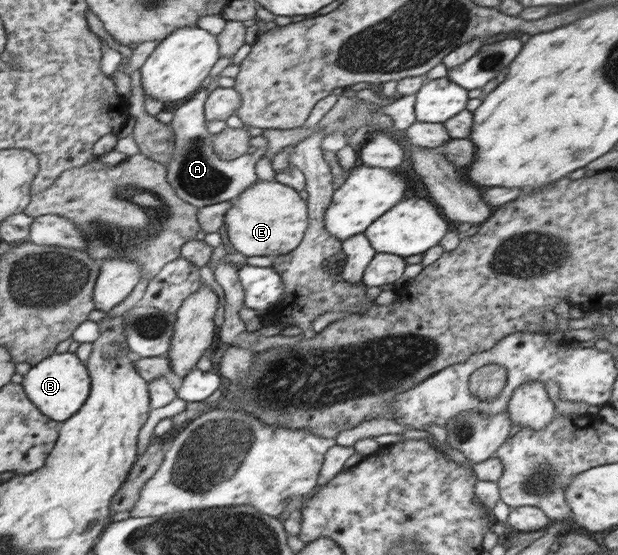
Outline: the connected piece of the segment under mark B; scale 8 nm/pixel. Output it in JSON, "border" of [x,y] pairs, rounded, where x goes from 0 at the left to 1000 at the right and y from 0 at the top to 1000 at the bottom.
{"border":[[[112,632],[86,638],[57,656],[37,677],[34,688],[45,717],[74,750],[94,760],[108,759],[123,750],[147,708],[147,679],[142,659],[123,636]]]}

